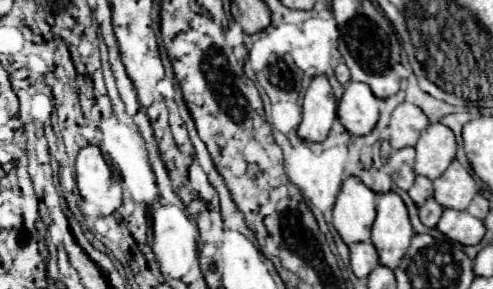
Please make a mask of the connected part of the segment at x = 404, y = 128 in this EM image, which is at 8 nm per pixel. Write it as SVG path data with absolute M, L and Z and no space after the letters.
M403 102L391 114L391 146L395 150L405 146L415 146L423 128L429 126L429 118L415 104Z

